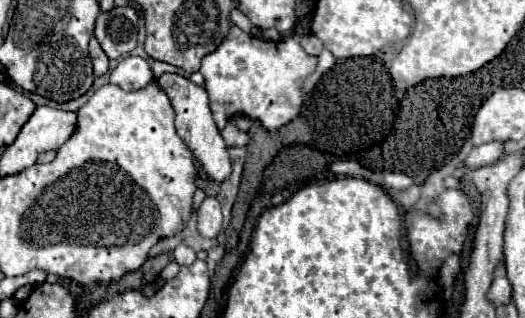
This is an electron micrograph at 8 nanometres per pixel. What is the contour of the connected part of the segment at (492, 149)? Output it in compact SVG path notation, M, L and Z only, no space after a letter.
M482 143L472 149L466 159L466 167L482 167L498 161L502 157L502 143Z

